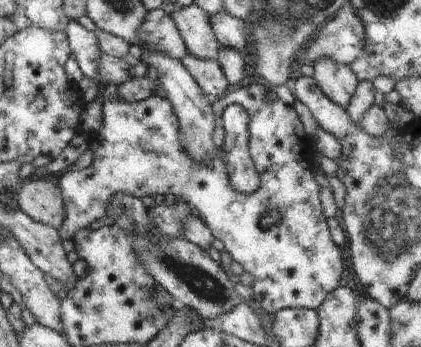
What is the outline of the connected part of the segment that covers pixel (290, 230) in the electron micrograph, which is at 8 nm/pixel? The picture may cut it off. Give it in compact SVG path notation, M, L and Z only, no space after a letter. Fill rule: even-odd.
M71 21L64 30L70 36L72 56L78 63L82 74L97 84L103 97L102 125L86 133L92 151L91 164L77 171L62 173L58 185L62 188L66 219L59 232L65 241L73 241L78 232L103 216L107 216L114 197L121 192L135 197L157 196L172 193L175 197L190 202L193 211L211 228L212 233L224 245L232 260L237 261L243 270L253 278L251 287L260 306L268 314L276 314L283 309L306 308L318 310L327 297L341 287L343 278L343 258L341 250L335 246L329 226L325 223L325 212L321 204L321 188L315 183L313 164L317 162L318 152L313 151L313 142L307 138L303 122L295 112L291 101L283 93L271 94L265 85L251 84L231 91L215 100L214 108L218 119L223 111L231 105L241 105L249 113L250 155L262 178L261 188L253 194L244 195L237 192L229 180L226 160L219 154L203 165L195 163L182 145L180 122L174 106L167 97L156 94L144 101L124 101L118 91L119 85L102 84L100 57L102 48L95 32L87 30L79 22ZM278 211L278 223L270 227L263 226L262 216Z

